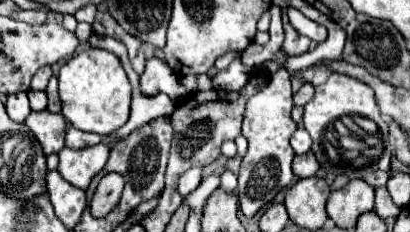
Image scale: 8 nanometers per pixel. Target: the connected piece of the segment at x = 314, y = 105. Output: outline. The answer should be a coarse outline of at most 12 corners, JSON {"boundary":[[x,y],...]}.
{"boundary":[[332,73],[304,105],[304,127],[322,169],[342,161],[328,155],[322,135],[344,115],[380,121],[374,91]]}

